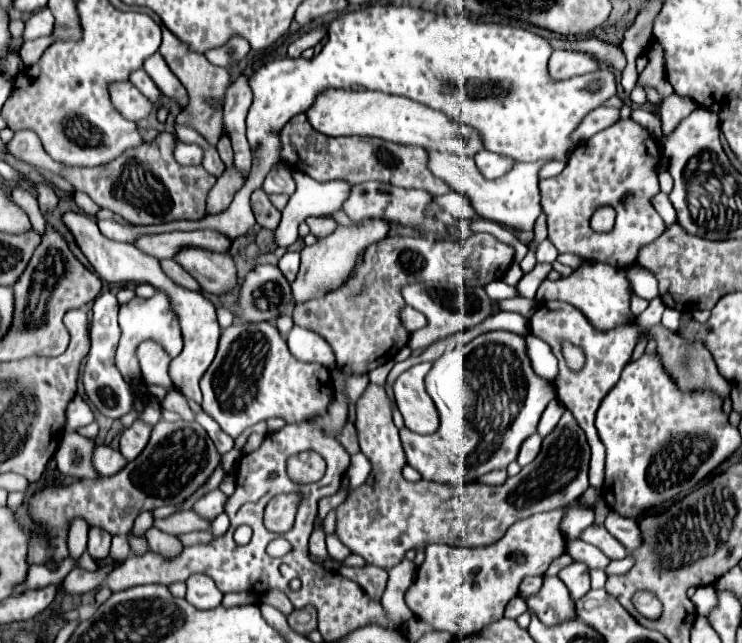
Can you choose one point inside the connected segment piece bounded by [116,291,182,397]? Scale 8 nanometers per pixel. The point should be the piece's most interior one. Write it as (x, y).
(139, 319)

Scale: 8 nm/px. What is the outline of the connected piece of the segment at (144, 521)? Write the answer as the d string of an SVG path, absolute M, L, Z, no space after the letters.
M146 511L146 513L140 513L136 523L134 523L134 529L132 529L132 535L144 535L148 529L152 527L152 513Z

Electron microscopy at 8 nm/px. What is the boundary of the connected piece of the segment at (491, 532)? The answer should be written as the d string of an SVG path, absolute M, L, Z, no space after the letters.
M370 383L360 395L356 401L354 425L360 450L372 463L372 473L362 487L350 491L346 501L338 505L336 535L354 555L364 557L368 565L382 569L392 569L404 561L406 551L430 543L446 543L454 547L492 545L496 539L502 539L508 527L518 519L566 507L590 487L590 445L568 409L556 429L544 439L538 457L522 467L518 475L508 477L500 487L480 483L452 487L424 479L414 483L406 481L400 473L402 459L406 457L400 447L399 429L392 423L390 399L382 385Z

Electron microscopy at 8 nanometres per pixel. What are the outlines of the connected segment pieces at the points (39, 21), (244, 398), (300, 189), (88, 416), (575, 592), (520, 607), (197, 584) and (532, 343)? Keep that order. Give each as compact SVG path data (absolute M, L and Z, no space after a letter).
M44 7L42 11L36 11L28 21L26 21L26 29L24 29L24 39L38 39L38 37L46 37L50 35L54 29L54 15L48 11L48 7Z
M240 321L232 323L228 329L222 331L218 353L202 377L200 389L204 395L204 401L202 401L204 413L208 413L220 425L220 429L226 431L234 439L248 427L264 421L266 417L280 417L290 425L304 423L304 421L316 421L326 415L328 405L334 397L332 379L324 365L304 363L292 357L292 353L288 351L286 339L280 337L278 329L272 323L270 325L268 323L248 325Z
M292 171L296 179L296 193L282 211L282 221L274 231L278 247L290 247L298 239L298 225L310 215L328 215L342 207L350 185L346 181L318 183L302 171Z
M74 397L66 409L66 429L64 433L76 433L80 427L90 425L94 421L92 409L82 397Z
M576 561L558 573L558 577L564 581L564 585L568 587L574 601L578 601L578 597L584 597L586 591L590 591L589 571L588 565Z
M514 597L508 605L506 605L506 611L504 611L504 617L508 619L516 619L518 615L522 615L524 611L528 611L526 607L526 601L522 597Z
M195 574L186 581L188 593L186 601L192 603L198 609L214 609L222 603L222 591L216 587L216 583L204 574Z
M528 333L526 347L528 347L528 357L532 361L534 371L546 380L554 380L558 373L558 359L554 357L550 345L546 345L542 339Z

